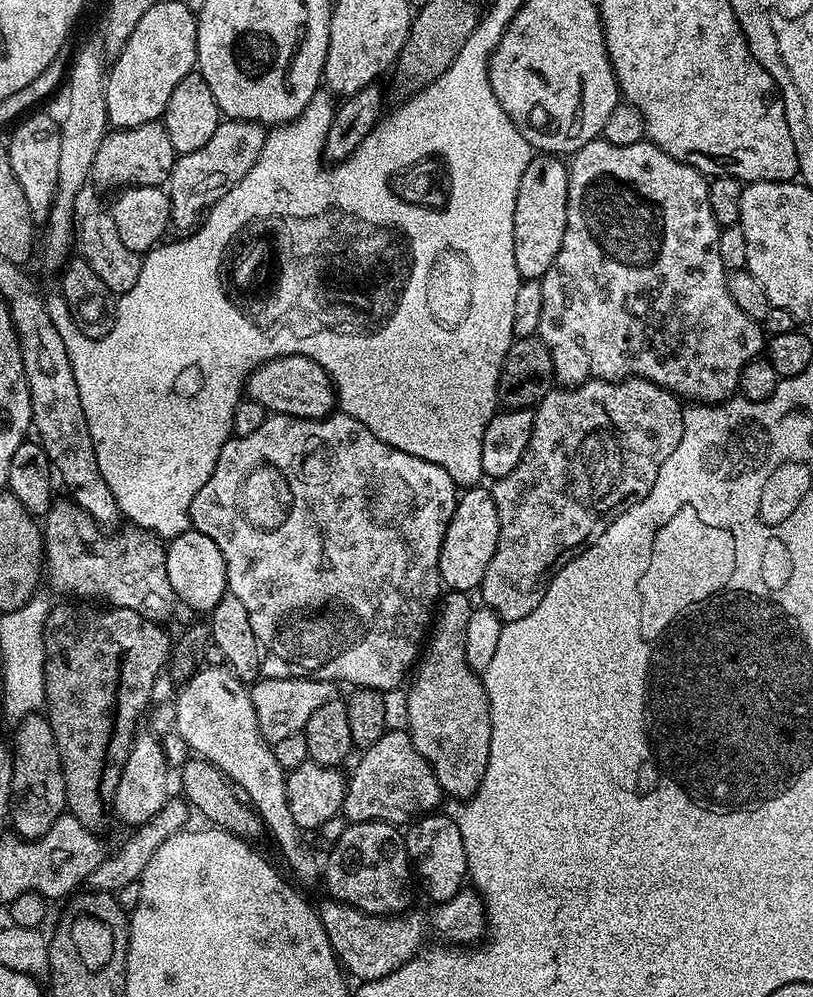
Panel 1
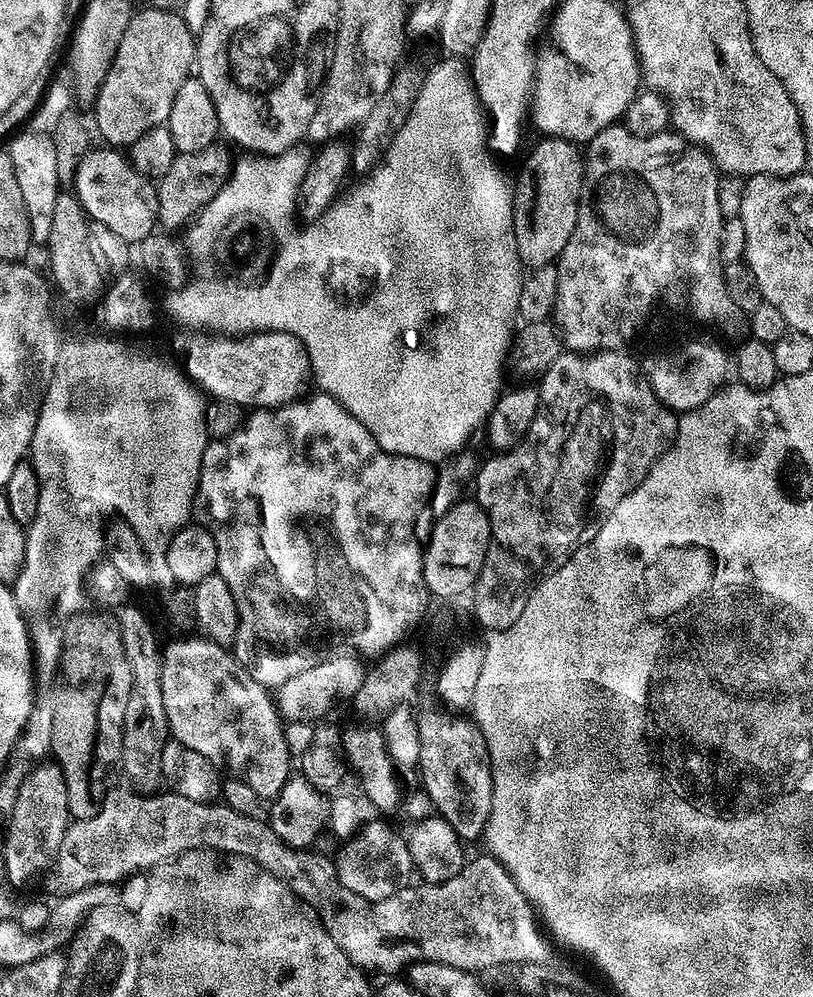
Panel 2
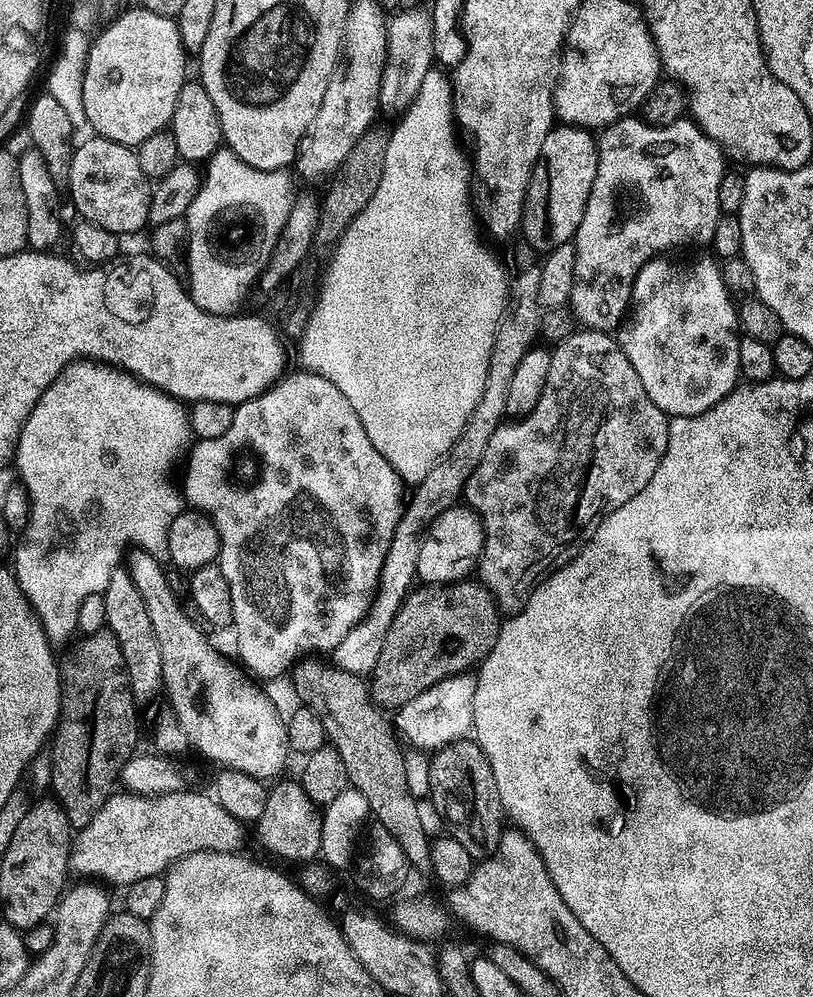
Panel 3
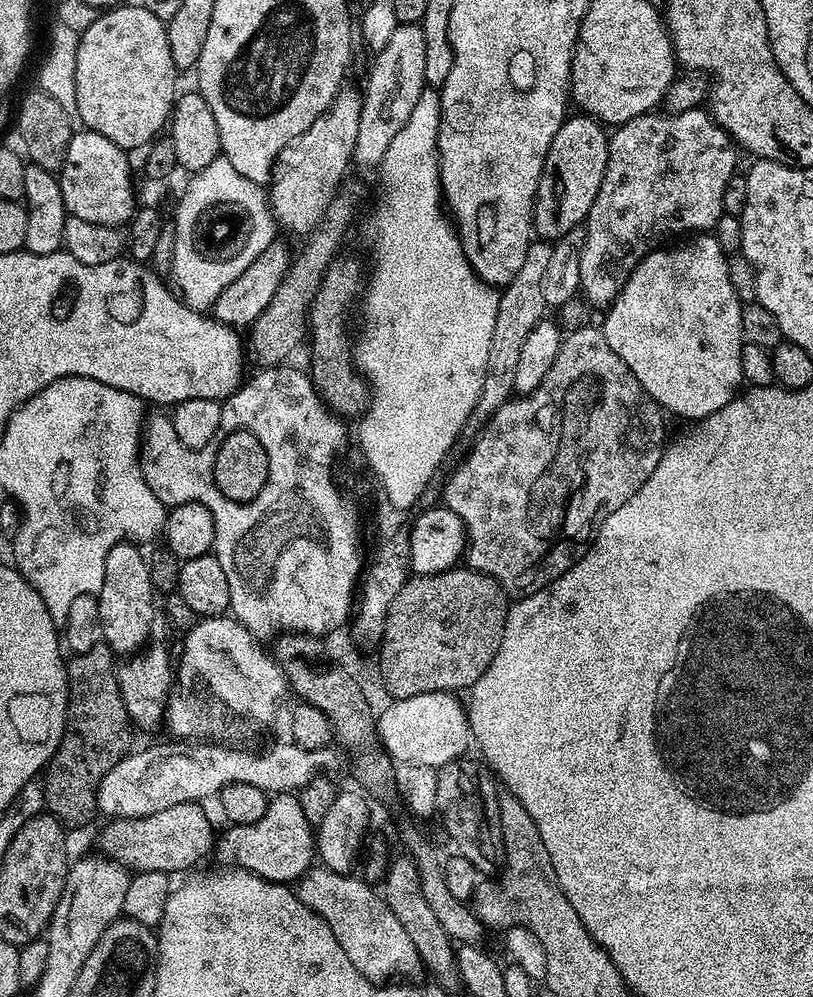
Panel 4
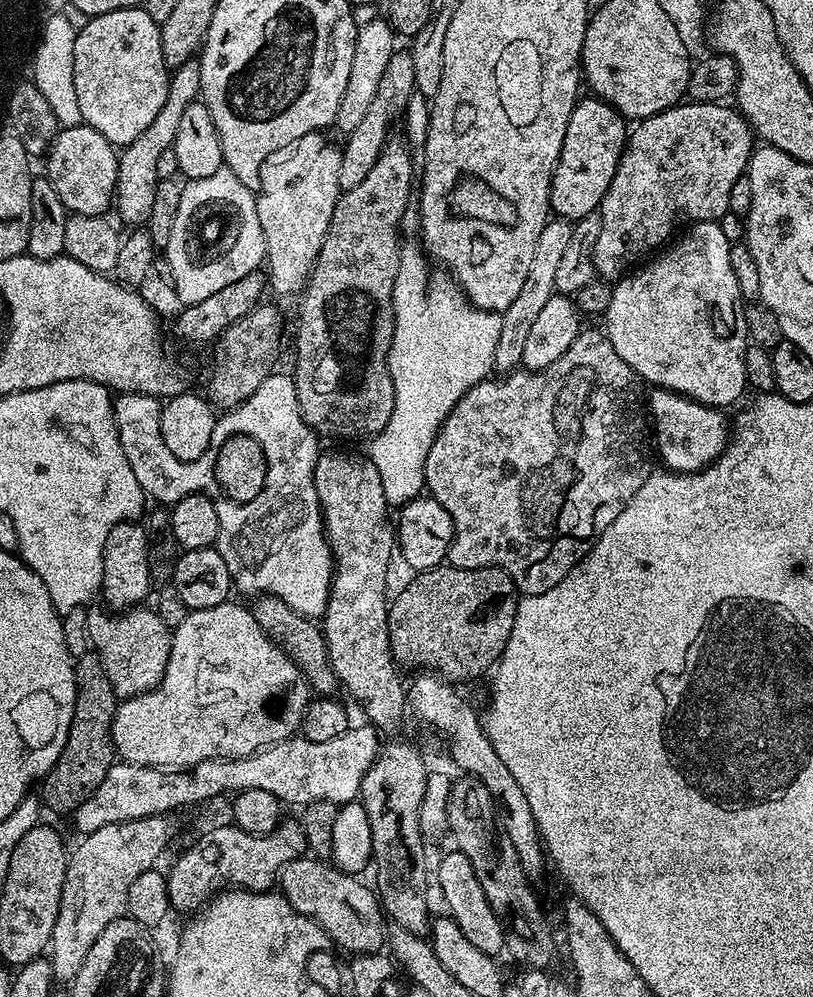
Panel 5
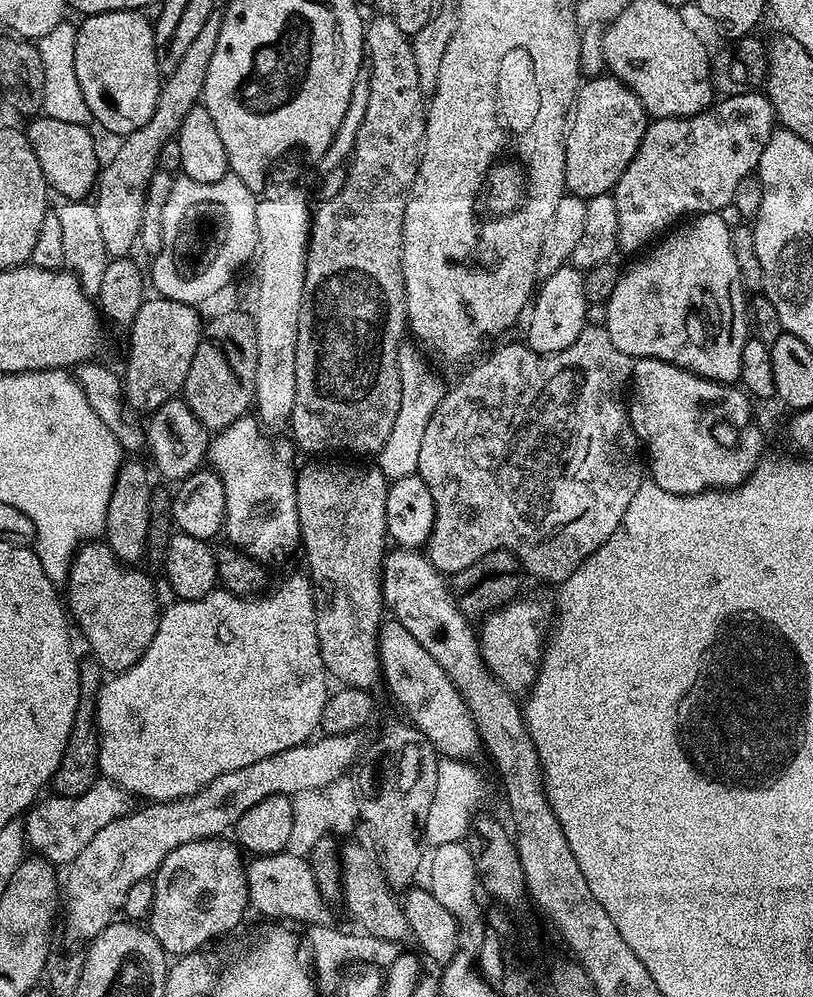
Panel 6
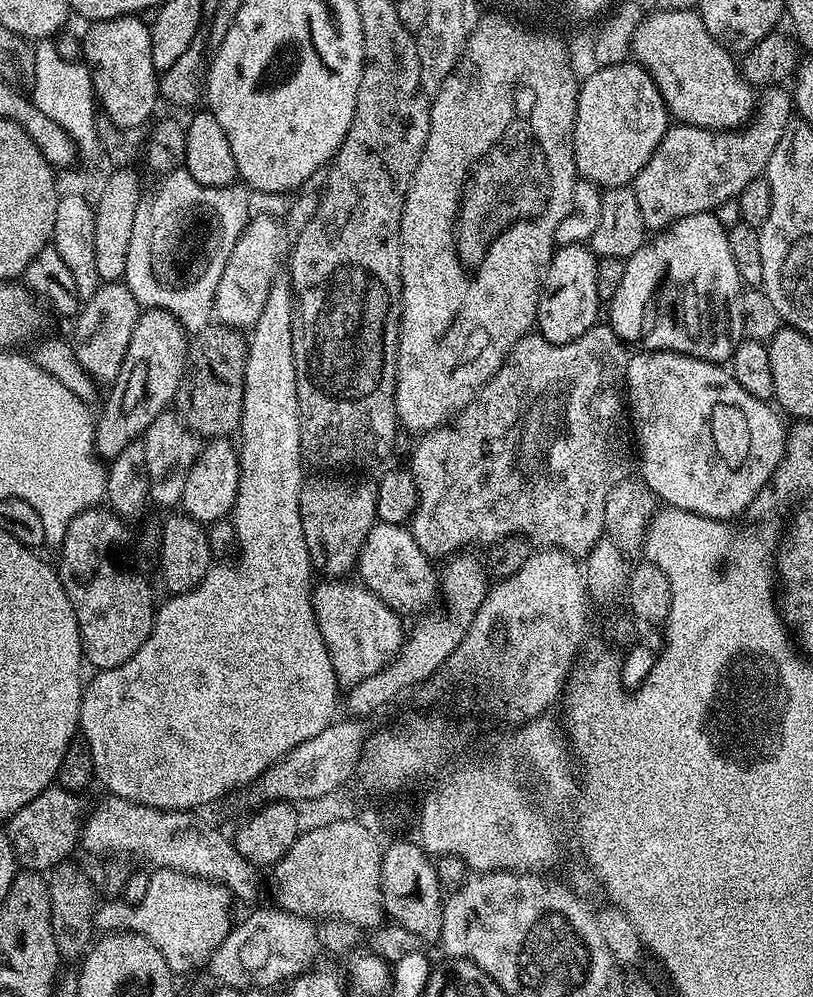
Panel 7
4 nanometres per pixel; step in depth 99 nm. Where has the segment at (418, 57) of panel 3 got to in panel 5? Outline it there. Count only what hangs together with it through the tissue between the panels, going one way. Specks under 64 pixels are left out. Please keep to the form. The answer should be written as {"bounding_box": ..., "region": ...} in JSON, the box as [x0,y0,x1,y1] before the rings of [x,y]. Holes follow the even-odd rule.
{"bounding_box":[339,53,415,191],"region":[[[393,53],[383,72],[375,96],[366,111],[362,122],[345,137],[342,146],[342,167],[339,184],[343,191],[353,189],[364,182],[367,174],[373,169],[374,162],[384,151],[392,124],[405,113],[405,107],[412,93],[415,92],[414,62],[409,53]]]}

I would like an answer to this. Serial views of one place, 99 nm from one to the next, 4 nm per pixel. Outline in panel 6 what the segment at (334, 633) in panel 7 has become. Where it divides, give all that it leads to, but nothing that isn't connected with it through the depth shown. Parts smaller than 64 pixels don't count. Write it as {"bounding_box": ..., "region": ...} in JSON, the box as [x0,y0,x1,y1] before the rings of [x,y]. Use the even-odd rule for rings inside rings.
{"bounding_box":[378,618,482,762],"region":[[[394,618],[381,623],[378,651],[383,683],[388,683],[397,702],[408,711],[407,719],[441,757],[468,762],[473,759],[471,756],[482,752],[480,732],[472,721],[460,691],[454,686],[446,670],[442,670],[442,666],[438,666],[438,662],[434,662],[434,658],[430,658],[426,650],[422,650],[418,638],[414,638],[414,634],[406,630],[406,626],[402,626]]]}

